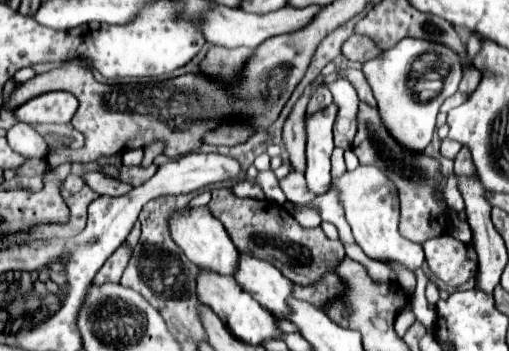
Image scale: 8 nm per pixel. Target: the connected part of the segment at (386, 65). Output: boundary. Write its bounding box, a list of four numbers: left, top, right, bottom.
[362,37,462,151]

